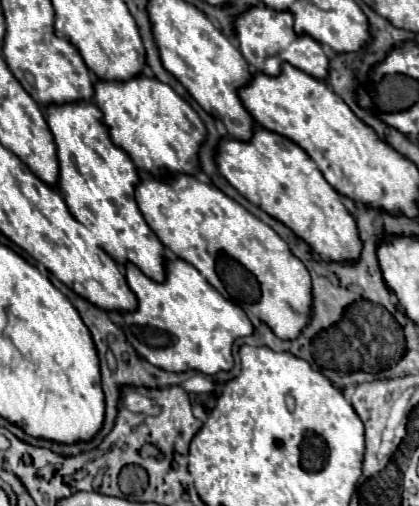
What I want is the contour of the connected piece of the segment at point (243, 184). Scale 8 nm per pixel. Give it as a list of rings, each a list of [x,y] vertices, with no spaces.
[[[256,127],[250,141],[224,139],[218,151],[218,169],[224,179],[250,203],[278,219],[304,239],[314,253],[332,263],[354,265],[362,253],[362,241],[354,217],[348,213],[340,195],[324,179],[314,161],[290,139],[268,129]]]

